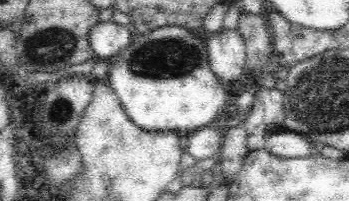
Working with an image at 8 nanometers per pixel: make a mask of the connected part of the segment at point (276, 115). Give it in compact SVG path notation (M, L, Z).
M259 87L252 111L244 118L243 122L248 136L248 150L262 150L265 146L267 132L276 125L281 125L285 120L283 108L285 91L274 88Z

